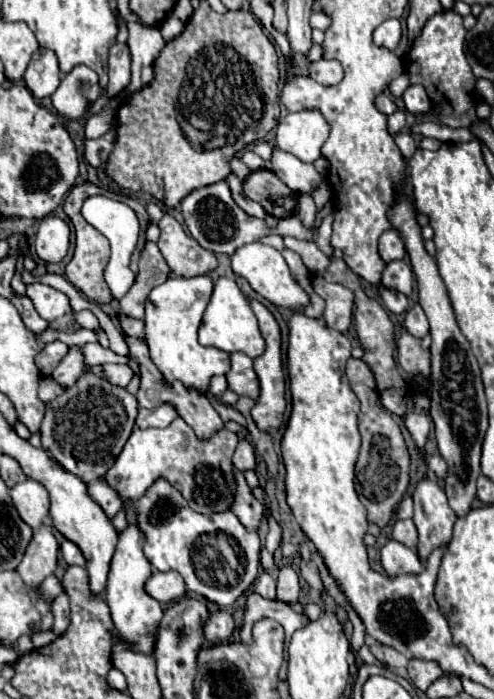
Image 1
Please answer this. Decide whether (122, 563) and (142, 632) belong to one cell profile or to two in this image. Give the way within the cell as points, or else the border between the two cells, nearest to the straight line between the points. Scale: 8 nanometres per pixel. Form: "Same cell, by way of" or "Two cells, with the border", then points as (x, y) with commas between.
Same cell, by way of (138, 620)

